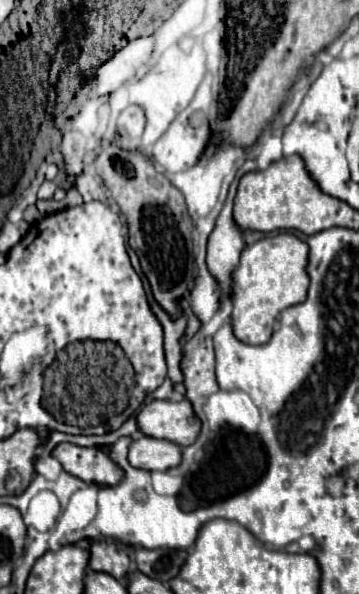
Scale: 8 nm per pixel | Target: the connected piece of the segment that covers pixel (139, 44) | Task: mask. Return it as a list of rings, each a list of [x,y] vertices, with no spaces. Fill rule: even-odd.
[[[139,38],[129,42],[123,50],[115,52],[113,58],[101,64],[95,72],[95,92],[111,94],[121,86],[127,78],[131,78],[133,70],[145,62],[153,52],[153,38]]]

